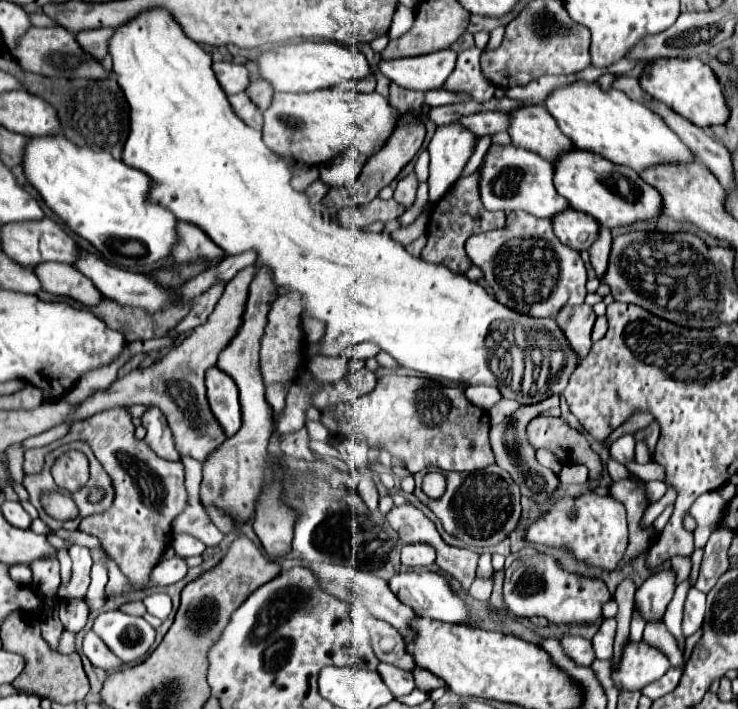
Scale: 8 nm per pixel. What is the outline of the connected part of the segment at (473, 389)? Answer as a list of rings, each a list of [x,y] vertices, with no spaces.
[[[468,386],[466,396],[474,406],[480,406],[482,410],[490,410],[494,406],[494,402],[498,402],[502,398],[500,390],[494,386]]]

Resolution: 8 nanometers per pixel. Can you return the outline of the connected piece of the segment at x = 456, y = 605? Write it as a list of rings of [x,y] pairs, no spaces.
[[[410,570],[410,572],[402,572],[402,574],[394,574],[390,578],[390,590],[396,594],[396,598],[410,606],[418,616],[422,618],[432,618],[432,620],[442,620],[442,622],[462,622],[468,616],[468,608],[464,604],[464,600],[460,596],[456,596],[448,582],[444,580],[444,576],[436,574],[436,572],[428,572],[428,570]]]

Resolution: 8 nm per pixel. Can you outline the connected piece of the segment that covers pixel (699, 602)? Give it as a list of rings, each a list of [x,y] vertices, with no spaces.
[[[692,588],[688,592],[688,598],[686,598],[686,604],[684,604],[684,622],[682,622],[684,638],[694,634],[702,626],[704,612],[706,612],[706,594]]]

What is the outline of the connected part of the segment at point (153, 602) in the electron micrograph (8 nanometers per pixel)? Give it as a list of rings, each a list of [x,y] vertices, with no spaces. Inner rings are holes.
[[[150,592],[148,596],[144,596],[142,602],[144,602],[146,610],[148,610],[152,616],[160,618],[160,620],[166,620],[168,614],[170,614],[170,610],[172,610],[172,600],[170,600],[170,596],[164,594],[164,592]]]

